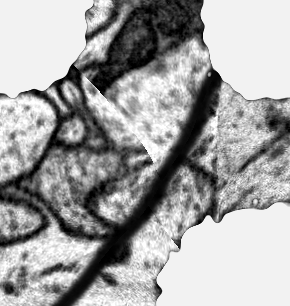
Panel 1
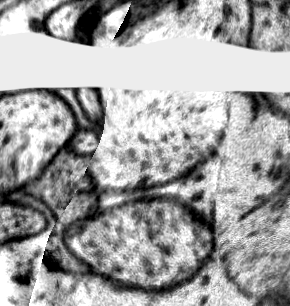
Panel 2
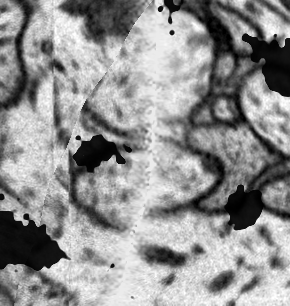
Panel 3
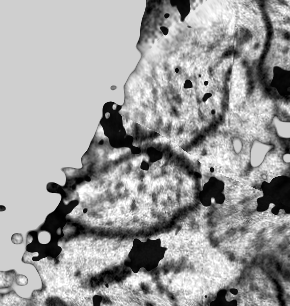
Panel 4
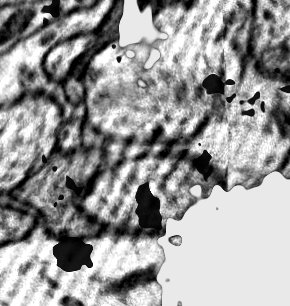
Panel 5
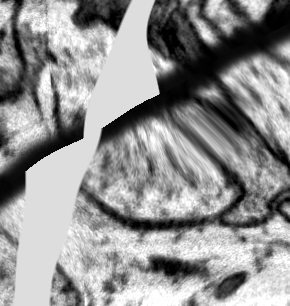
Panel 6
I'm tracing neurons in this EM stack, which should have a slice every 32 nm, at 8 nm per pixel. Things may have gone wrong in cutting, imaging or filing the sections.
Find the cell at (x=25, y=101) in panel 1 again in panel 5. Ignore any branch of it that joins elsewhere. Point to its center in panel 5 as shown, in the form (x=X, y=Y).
(x=6, y=148)

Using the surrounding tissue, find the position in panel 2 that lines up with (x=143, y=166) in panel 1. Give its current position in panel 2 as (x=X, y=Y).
(x=118, y=210)

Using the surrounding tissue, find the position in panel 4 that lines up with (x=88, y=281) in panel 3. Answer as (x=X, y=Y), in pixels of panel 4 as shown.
(x=185, y=289)

